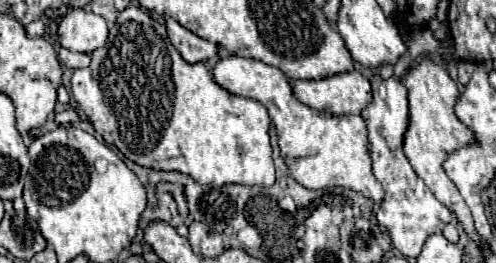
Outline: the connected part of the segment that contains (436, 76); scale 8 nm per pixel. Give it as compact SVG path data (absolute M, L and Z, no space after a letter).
M430 58L416 62L408 70L408 74L404 76L404 86L408 88L408 102L410 102L410 124L404 134L404 154L410 160L414 172L426 182L432 194L458 216L466 234L476 242L476 232L472 228L470 210L442 168L442 162L450 152L472 142L472 132L454 116L454 104L460 96L458 86L448 76L446 68L436 64Z

